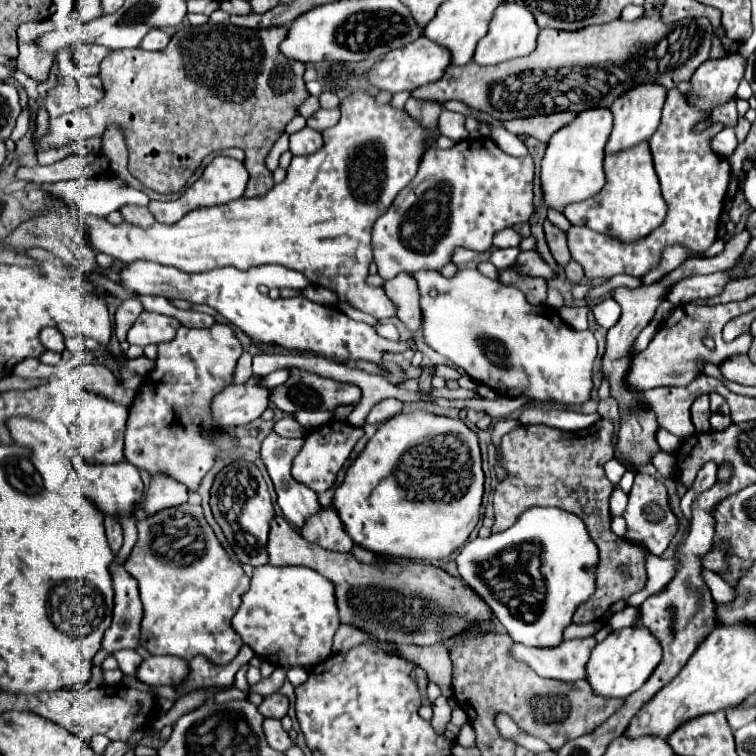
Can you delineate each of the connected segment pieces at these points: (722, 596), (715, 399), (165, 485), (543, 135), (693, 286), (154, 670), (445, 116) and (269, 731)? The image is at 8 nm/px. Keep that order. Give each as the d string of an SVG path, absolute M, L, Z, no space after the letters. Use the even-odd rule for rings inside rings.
M707 569L703 571L703 577L705 577L705 581L707 581L707 585L709 585L709 589L711 589L711 593L713 593L713 599L719 603L719 605L727 605L727 603L731 603L733 599L737 599L737 593L735 593L735 589L731 587L731 585L727 585L719 575L715 575L715 573L709 573Z
M711 393L711 411L713 413L721 413L721 415L729 415L729 405L727 401L719 395L719 393Z
M151 477L151 485L143 503L145 515L155 515L163 509L183 505L187 501L187 489L177 481L167 481L167 477Z
M551 113L551 115L535 115L525 119L511 119L503 121L503 127L515 135L525 133L539 141L549 141L551 135L565 125L565 121L571 121L575 113Z
M727 271L723 273L713 273L713 275L695 275L695 277L687 277L681 279L677 283L673 283L665 295L665 301L673 303L673 305L685 305L691 299L707 299L713 297L717 293L721 293L723 285L729 283L731 279L727 277Z
M149 657L137 669L137 679L151 685L151 681L165 681L171 687L181 685L189 677L189 663L181 657Z
M447 109L441 111L441 117L439 117L439 129L441 129L441 135L453 139L455 143L469 137L469 133L467 133L467 129L465 129L465 117L459 115L459 113L447 111Z
M265 719L263 721L263 733L267 737L267 743L275 749L275 751L287 751L289 747L293 747L295 743L289 739L287 731L281 727L279 719Z

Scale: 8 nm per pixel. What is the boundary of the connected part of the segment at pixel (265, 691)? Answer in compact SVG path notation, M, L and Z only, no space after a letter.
M275 667L275 671L273 671L271 677L261 679L257 685L251 685L249 691L259 693L259 695L263 695L263 697L279 691L281 685L283 685L283 681L285 681L285 673L287 673L287 671L289 671L289 667Z

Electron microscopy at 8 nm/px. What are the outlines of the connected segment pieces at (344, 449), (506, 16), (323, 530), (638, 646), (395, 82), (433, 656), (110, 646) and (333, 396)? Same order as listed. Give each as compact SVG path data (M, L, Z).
M333 419L325 425L321 425L319 429L313 429L305 435L305 443L299 451L299 455L293 459L293 469L291 475L295 479L299 479L303 485L307 485L313 491L327 491L329 487L335 485L337 473L341 471L343 463L347 461L347 457L351 455L355 443L363 437L363 429L355 427L347 421L339 421Z
M503 3L497 11L495 17L489 25L489 33L479 41L473 61L479 65L497 65L503 63L507 59L515 59L515 57L525 57L529 53L535 51L537 47L537 35L539 35L539 27L533 19L533 15L517 3Z
M321 507L319 513L305 519L305 525L301 527L301 537L307 541L337 553L349 553L353 547L353 541L343 533L341 521L337 517L337 511L333 507Z
M643 625L611 631L605 641L597 643L587 663L587 681L595 693L603 697L629 697L651 677L661 661L661 645L657 637Z
M423 35L417 41L413 41L411 45L405 45L403 49L393 49L391 53L387 53L387 57L383 57L379 63L375 63L373 69L369 71L369 83L375 85L377 89L385 89L391 93L399 93L405 89L413 91L421 85L433 83L439 77L443 77L443 73L449 65L451 65L449 49L443 45L437 45L435 41L431 41Z
M403 645L399 647L399 653L405 655L409 661L419 665L421 669L427 671L427 677L431 683L439 685L443 697L453 695L453 685L451 685L451 657L445 649L445 645L433 645L433 647L417 647L417 645Z
M111 563L109 567L115 591L113 623L103 639L103 649L115 653L119 649L139 647L139 629L143 619L143 607L139 601L137 581L123 569L123 563Z
M291 369L289 381L271 389L271 403L289 415L301 409L333 411L335 407L351 405L359 399L359 387L327 381L323 377L315 377L313 373L299 369Z

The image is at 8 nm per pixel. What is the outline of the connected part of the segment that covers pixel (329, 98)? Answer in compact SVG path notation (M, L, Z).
M321 91L321 95L319 95L319 105L321 105L323 109L335 109L335 107L339 105L339 97L337 97L335 93L331 93L331 91Z

